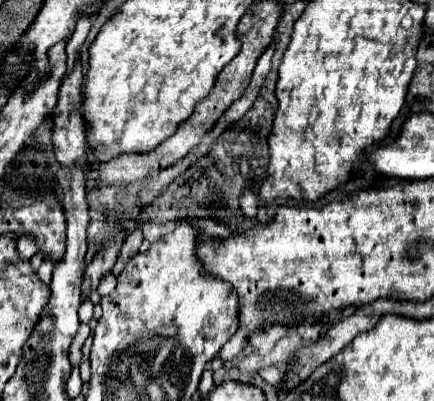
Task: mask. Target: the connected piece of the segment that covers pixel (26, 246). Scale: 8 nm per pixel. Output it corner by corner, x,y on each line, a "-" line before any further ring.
23,235
17,239
17,253
23,261
29,261
37,253
37,245
29,235

